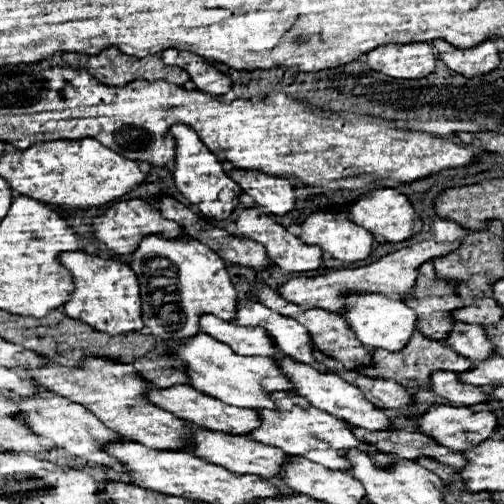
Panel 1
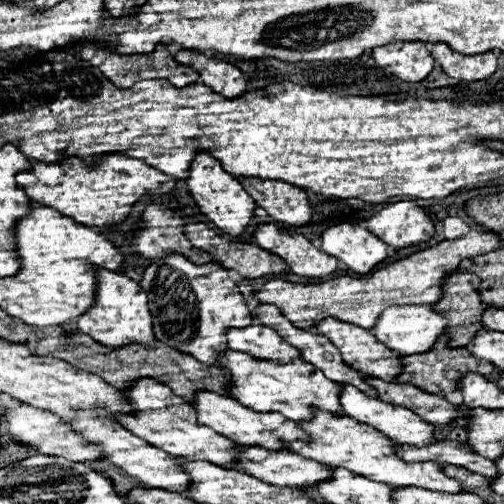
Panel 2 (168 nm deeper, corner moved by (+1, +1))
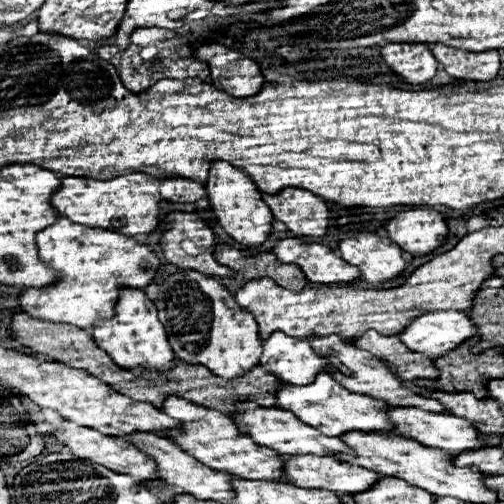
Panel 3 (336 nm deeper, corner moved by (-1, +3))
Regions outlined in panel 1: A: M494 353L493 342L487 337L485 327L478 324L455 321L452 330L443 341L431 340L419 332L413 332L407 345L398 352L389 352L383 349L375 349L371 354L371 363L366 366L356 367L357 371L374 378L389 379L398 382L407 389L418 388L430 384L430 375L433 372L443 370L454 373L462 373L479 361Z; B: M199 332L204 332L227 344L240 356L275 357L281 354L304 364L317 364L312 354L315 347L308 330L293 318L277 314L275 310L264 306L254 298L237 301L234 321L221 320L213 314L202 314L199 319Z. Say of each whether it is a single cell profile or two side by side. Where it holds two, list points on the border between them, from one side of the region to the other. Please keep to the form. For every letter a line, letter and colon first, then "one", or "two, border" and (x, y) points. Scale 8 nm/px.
A: two, border (442, 342), (458, 353), (474, 363)
B: two, border (233, 322), (240, 325), (261, 327), (280, 353)

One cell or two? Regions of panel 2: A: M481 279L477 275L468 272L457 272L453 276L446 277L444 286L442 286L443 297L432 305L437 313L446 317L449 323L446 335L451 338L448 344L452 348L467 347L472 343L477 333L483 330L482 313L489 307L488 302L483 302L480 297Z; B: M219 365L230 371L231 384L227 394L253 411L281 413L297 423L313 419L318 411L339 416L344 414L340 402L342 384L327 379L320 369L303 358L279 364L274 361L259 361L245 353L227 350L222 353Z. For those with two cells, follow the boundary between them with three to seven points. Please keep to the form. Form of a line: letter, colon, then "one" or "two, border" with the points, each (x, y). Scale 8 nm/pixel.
A: one
B: one

